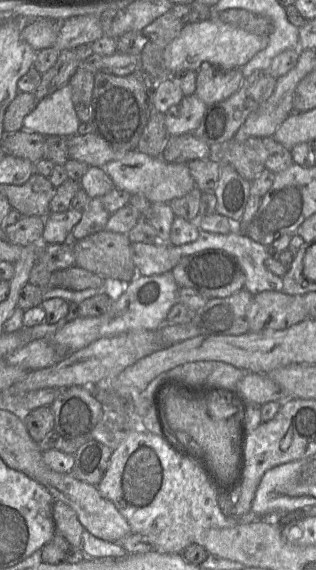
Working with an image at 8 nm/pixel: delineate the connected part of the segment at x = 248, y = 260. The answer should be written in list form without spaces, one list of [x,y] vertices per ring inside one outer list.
[[[201,230],[195,241],[176,247],[182,256],[192,255],[207,249],[224,250],[238,259],[245,274],[244,289],[248,290],[253,296],[263,291],[282,292],[282,277],[270,272],[265,266],[265,260],[268,258],[268,246],[252,240],[243,232],[232,231],[228,234],[220,234]]]

